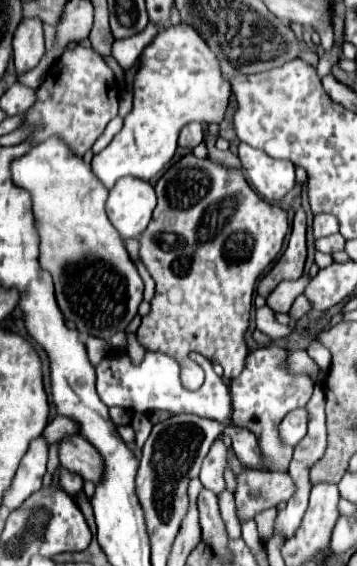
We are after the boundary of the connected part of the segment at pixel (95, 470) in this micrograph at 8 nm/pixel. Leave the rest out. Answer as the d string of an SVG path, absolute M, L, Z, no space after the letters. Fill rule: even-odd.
M81 435L65 437L59 447L59 457L65 469L81 475L85 481L93 481L95 485L101 483L101 455L97 455L97 449L91 443L85 443Z

